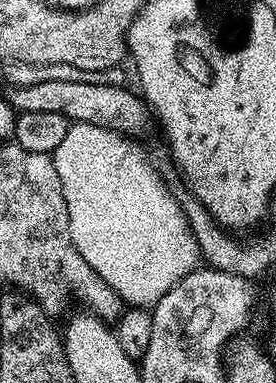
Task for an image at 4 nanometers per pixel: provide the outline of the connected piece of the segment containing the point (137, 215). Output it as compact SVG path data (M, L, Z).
M74 122L70 125L69 131L63 140L60 141L59 146L51 153L51 157L55 164L55 172L59 174L63 200L67 204L69 231L71 232L73 246L79 252L79 256L83 256L83 260L87 260L87 264L91 264L91 268L95 268L95 272L99 272L99 276L103 276L103 280L107 280L107 284L111 284L111 288L120 296L122 303L129 306L152 308L183 276L187 276L192 270L198 269L202 265L203 259L200 246L189 226L183 208L172 194L170 187L162 181L161 176L158 174L158 167L152 161L149 163L144 148L137 143L137 140L122 134L119 130L99 128L95 124L87 124L86 122Z

